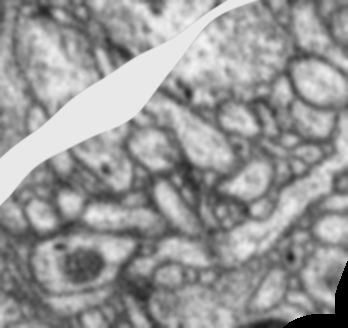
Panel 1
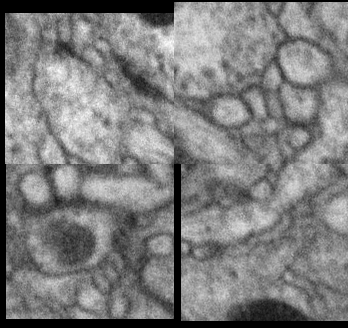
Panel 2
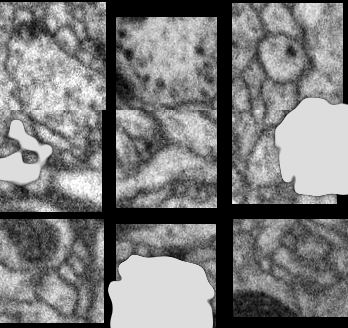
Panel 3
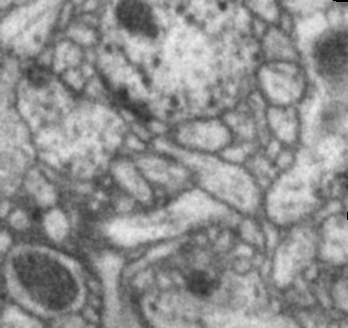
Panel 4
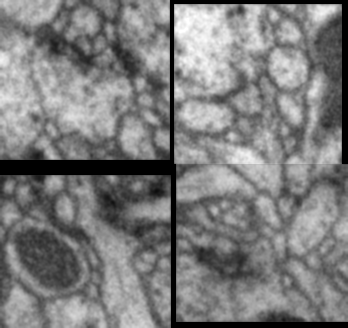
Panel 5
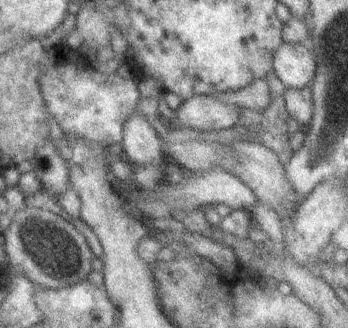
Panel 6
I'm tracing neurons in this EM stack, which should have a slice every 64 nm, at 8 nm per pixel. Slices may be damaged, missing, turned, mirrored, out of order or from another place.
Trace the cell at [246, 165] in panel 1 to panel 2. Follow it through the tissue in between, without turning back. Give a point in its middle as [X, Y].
[240, 175]

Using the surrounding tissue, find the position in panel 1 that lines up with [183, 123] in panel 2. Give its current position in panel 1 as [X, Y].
[191, 135]

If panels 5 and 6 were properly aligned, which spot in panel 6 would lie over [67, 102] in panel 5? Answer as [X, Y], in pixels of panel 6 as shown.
[72, 107]

